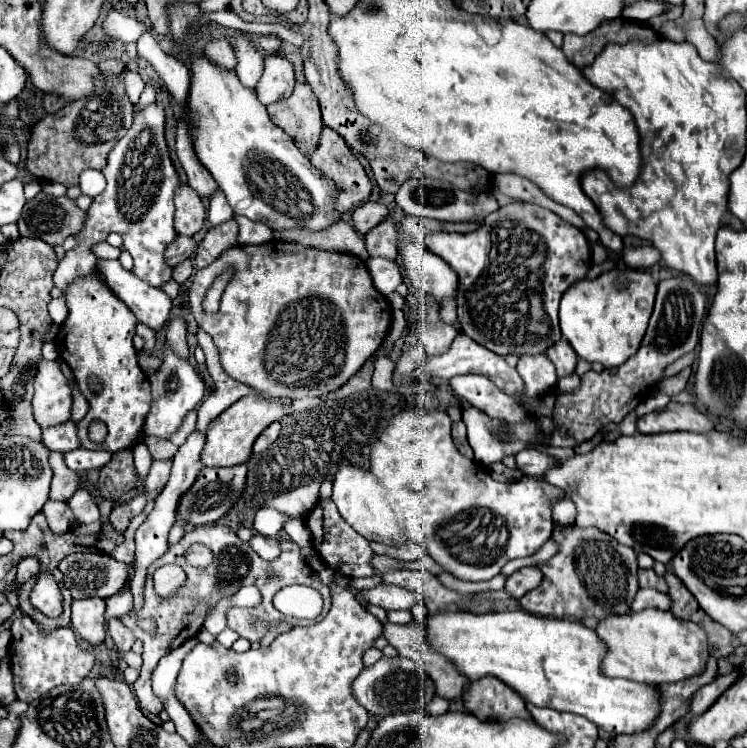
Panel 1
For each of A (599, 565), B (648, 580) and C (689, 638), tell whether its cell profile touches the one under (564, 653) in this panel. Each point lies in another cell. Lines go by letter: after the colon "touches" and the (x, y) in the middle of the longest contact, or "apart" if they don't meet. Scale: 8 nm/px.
A: touches (549, 616)
B: apart
C: touches (616, 677)

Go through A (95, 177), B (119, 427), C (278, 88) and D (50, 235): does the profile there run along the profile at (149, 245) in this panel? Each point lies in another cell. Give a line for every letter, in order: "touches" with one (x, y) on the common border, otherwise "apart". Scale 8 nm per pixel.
A: touches (105, 184)
B: touches (79, 277)
C: apart
D: touches (82, 225)

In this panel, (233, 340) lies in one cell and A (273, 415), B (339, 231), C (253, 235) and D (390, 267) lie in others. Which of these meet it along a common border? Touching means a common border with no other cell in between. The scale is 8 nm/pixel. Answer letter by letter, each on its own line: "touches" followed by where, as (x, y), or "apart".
A: touches (275, 397)
B: touches (320, 249)
C: touches (255, 244)
D: touches (372, 281)

